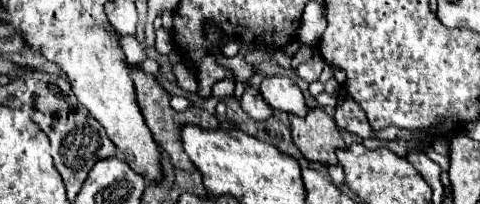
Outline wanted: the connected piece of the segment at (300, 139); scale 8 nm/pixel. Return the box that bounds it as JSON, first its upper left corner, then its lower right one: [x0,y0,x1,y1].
[290,109,344,165]

